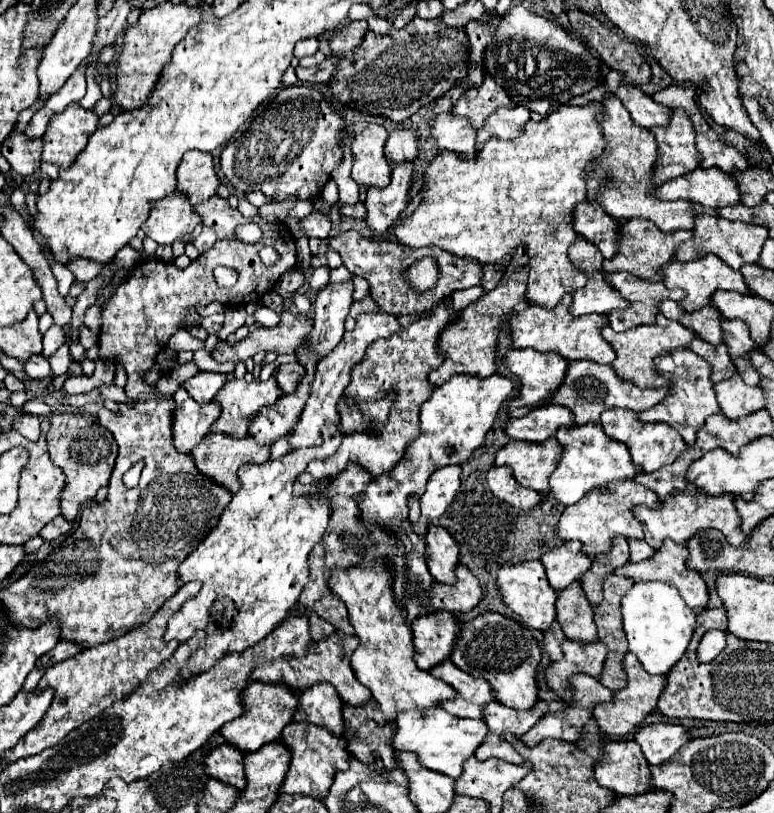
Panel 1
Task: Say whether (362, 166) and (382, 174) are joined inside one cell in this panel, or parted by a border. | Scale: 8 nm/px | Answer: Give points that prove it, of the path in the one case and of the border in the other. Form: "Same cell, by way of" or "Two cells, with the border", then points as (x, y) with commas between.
Same cell, by way of (371, 165)

